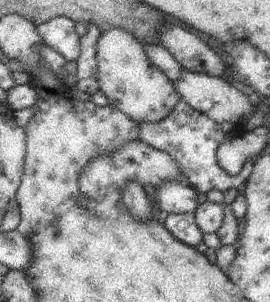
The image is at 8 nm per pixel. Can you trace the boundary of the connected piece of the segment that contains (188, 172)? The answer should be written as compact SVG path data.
M180 100L175 103L175 110L171 115L159 123L139 123L140 140L150 147L166 152L175 159L181 175L181 182L190 185L197 193L206 194L211 189L216 189L222 194L227 189L235 189L240 192L246 180L251 174L254 159L247 159L243 163L241 171L233 177L229 177L216 163L215 153L217 147L231 137L239 137L244 132L244 127L239 123L214 123L201 112L195 111L189 104Z

